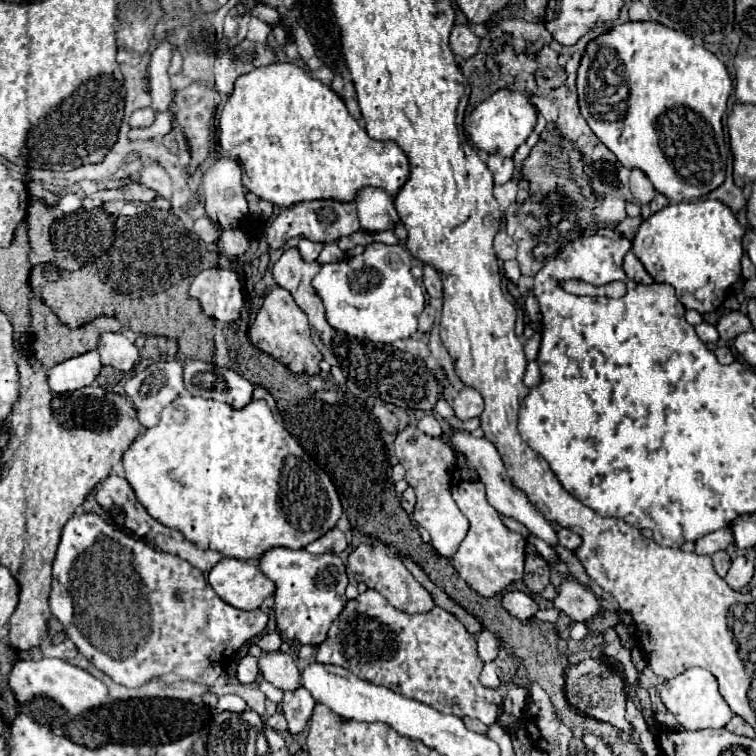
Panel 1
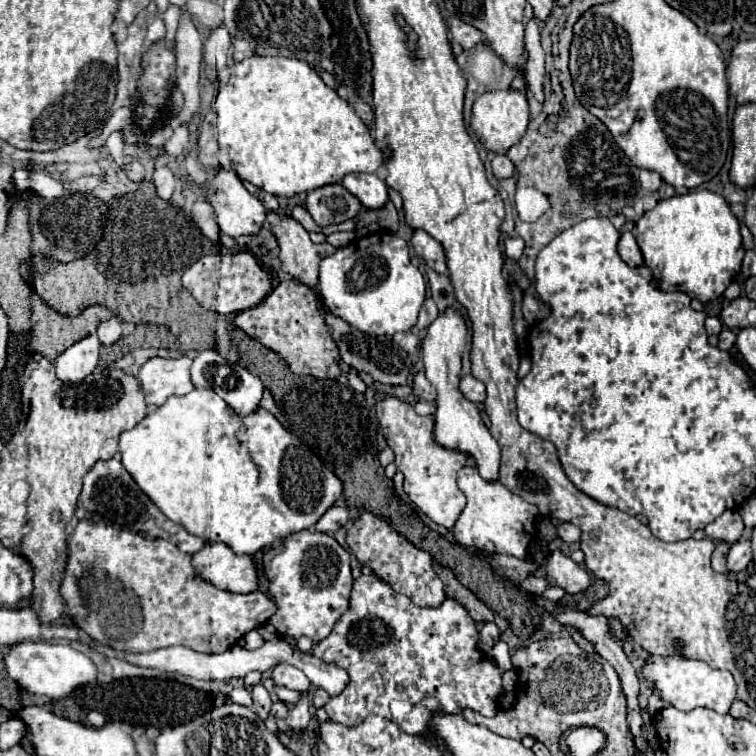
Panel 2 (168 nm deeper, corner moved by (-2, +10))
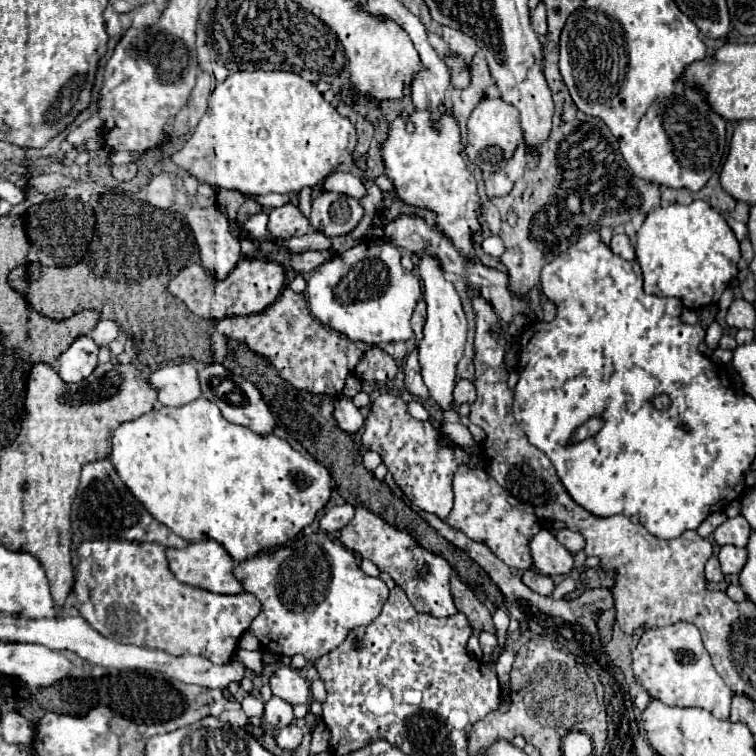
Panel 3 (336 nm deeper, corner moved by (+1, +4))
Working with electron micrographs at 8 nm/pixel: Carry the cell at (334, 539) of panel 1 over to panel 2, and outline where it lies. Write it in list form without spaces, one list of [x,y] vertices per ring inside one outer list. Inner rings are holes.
[[[331,506],[315,524],[317,532],[337,532],[349,520],[347,506]]]

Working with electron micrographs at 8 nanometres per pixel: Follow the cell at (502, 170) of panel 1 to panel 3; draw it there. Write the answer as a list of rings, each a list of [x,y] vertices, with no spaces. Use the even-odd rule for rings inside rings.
[[[492,172],[486,178],[488,196],[506,196],[512,190],[512,182],[504,172]]]

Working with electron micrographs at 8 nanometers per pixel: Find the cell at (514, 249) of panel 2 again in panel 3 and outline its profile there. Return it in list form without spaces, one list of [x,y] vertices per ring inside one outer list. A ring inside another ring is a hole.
[[[490,236],[490,238],[486,238],[486,240],[482,242],[482,248],[484,248],[484,252],[488,252],[488,254],[494,256],[494,258],[500,258],[500,256],[504,254],[504,250],[506,250],[506,246],[504,246],[504,242],[502,242],[500,236]]]

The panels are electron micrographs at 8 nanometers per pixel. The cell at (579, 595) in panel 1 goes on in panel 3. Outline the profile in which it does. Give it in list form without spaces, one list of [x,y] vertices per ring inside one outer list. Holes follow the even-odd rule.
[[[540,530],[540,534],[534,536],[530,552],[534,566],[546,576],[568,576],[574,568],[570,552],[548,530]]]

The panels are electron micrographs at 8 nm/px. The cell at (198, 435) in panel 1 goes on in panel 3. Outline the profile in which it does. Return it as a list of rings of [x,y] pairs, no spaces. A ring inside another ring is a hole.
[[[206,398],[180,408],[156,404],[138,420],[120,424],[112,436],[110,460],[120,480],[158,522],[188,542],[216,540],[236,562],[296,538],[328,504],[332,492],[330,474],[320,462],[302,456],[274,434],[260,436],[244,426],[230,424],[220,408]]]

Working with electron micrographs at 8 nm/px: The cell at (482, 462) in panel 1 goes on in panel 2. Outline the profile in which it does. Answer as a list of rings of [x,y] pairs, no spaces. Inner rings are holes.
[[[445,308],[427,328],[427,334],[421,342],[423,350],[423,364],[425,364],[425,376],[437,390],[437,412],[435,420],[435,440],[449,448],[449,450],[467,450],[477,460],[477,468],[481,478],[485,480],[497,480],[499,478],[499,458],[501,450],[497,440],[491,436],[487,426],[483,424],[479,410],[473,402],[469,402],[461,390],[459,390],[459,378],[461,378],[461,354],[467,344],[467,324],[463,316],[457,312],[457,308]]]

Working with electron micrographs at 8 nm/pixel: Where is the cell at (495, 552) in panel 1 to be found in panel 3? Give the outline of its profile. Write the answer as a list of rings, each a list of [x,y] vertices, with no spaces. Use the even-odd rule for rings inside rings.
[[[462,464],[456,470],[456,474],[454,474],[454,508],[446,522],[452,528],[464,532],[470,540],[486,544],[506,566],[510,566],[514,570],[528,570],[532,566],[530,540],[540,530],[540,522],[534,514],[512,508],[506,502],[502,486],[492,476],[488,476],[484,470],[468,468],[466,464]],[[478,502],[486,504],[486,510],[482,514],[476,510]]]

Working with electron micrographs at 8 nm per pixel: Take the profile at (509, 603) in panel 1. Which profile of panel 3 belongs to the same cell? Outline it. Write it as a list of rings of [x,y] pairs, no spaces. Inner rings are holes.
[[[526,570],[522,574],[522,582],[536,594],[542,594],[542,596],[550,596],[552,590],[554,590],[554,580],[550,576],[542,576],[540,572],[536,570]]]

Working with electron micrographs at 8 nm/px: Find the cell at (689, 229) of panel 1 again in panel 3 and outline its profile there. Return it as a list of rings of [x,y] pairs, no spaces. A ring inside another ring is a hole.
[[[694,200],[690,206],[668,204],[652,210],[638,230],[636,260],[644,274],[644,292],[674,296],[686,308],[716,304],[728,284],[738,276],[740,244],[726,218],[708,202]]]

